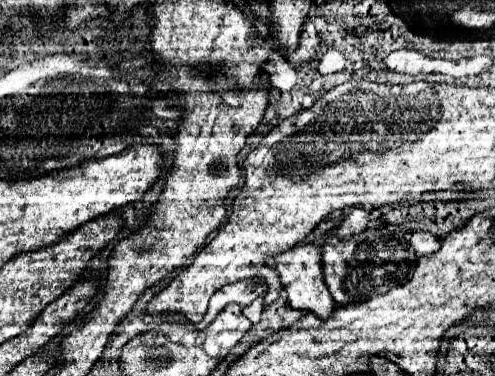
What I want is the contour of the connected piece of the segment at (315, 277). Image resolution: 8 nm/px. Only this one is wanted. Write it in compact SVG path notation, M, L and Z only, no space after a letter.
M296 245L292 251L288 249L282 255L270 257L270 265L272 265L272 269L278 271L280 281L288 293L288 303L292 309L310 311L320 319L328 319L332 315L332 311L336 309L336 303L332 301L332 295L324 283L322 255L316 245Z

